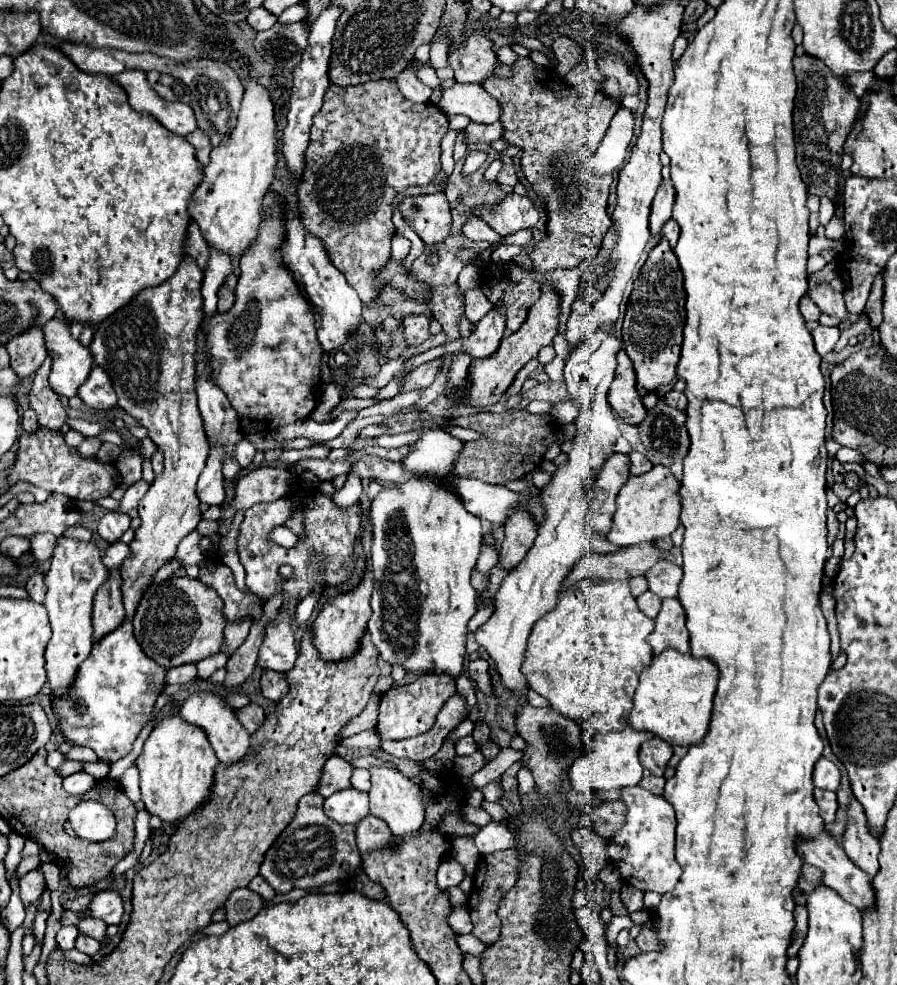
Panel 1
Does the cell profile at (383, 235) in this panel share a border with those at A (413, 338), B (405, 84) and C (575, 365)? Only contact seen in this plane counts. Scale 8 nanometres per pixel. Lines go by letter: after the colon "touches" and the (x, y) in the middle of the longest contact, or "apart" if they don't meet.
A: apart
B: touches (405, 97)
C: apart

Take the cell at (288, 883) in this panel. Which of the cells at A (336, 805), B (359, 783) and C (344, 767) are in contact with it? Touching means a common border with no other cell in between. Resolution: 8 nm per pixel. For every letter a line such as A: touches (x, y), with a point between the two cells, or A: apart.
A: touches (333, 819)
B: apart
C: touches (319, 794)

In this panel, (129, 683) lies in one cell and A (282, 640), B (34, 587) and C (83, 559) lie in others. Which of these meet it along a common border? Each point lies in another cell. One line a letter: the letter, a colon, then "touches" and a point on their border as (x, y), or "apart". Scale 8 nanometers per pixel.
A: apart
B: apart
C: touches (76, 675)

